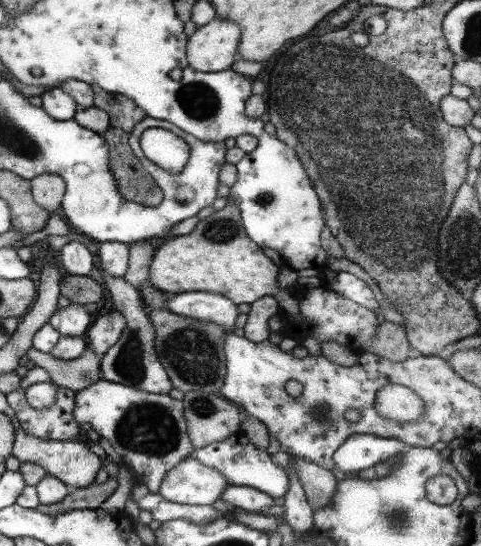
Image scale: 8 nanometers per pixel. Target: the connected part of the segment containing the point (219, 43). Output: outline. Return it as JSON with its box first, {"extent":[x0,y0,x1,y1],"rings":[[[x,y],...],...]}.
{"extent":[186,17,240,71],"rings":[[[214,17],[187,37],[186,61],[194,71],[228,70],[238,58],[240,29],[236,23]]]}

